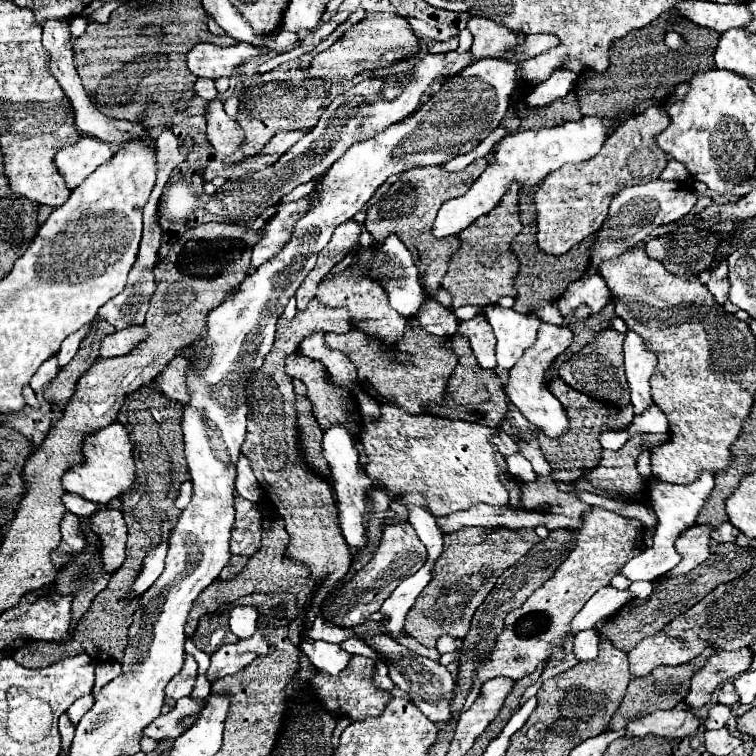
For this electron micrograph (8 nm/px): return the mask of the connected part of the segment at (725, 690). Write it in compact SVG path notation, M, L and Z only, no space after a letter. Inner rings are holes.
M725 683L723 687L721 687L721 691L719 691L719 699L717 699L719 703L725 703L725 705L733 705L733 703L737 703L737 691L735 691L735 687L733 687L733 683Z

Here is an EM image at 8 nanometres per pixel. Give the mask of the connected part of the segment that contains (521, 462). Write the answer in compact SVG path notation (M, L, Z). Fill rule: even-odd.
M513 453L513 455L507 457L507 469L521 483L529 483L529 481L533 481L537 477L531 463L521 453Z

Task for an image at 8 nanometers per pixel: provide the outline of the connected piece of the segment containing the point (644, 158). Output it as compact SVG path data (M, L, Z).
M649 107L645 113L629 117L607 137L601 151L583 163L565 163L561 169L549 173L535 191L535 239L537 247L549 255L563 255L567 249L593 235L605 213L609 201L619 187L635 185L637 179L657 179L667 163L667 155L657 149L653 137L669 125L665 107Z

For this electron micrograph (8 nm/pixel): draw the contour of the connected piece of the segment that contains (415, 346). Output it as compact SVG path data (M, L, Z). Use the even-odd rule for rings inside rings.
M415 317L407 319L405 335L397 349L411 355L411 363L391 363L391 355L381 353L381 347L377 341L365 337L361 331L351 329L345 335L337 333L325 333L325 345L329 349L343 351L353 365L357 367L359 381L363 389L379 403L383 405L397 405L405 409L409 415L421 415L433 405L443 405L447 399L447 383L451 377L451 369L457 367L459 359L451 349L449 337L437 337L419 327Z

